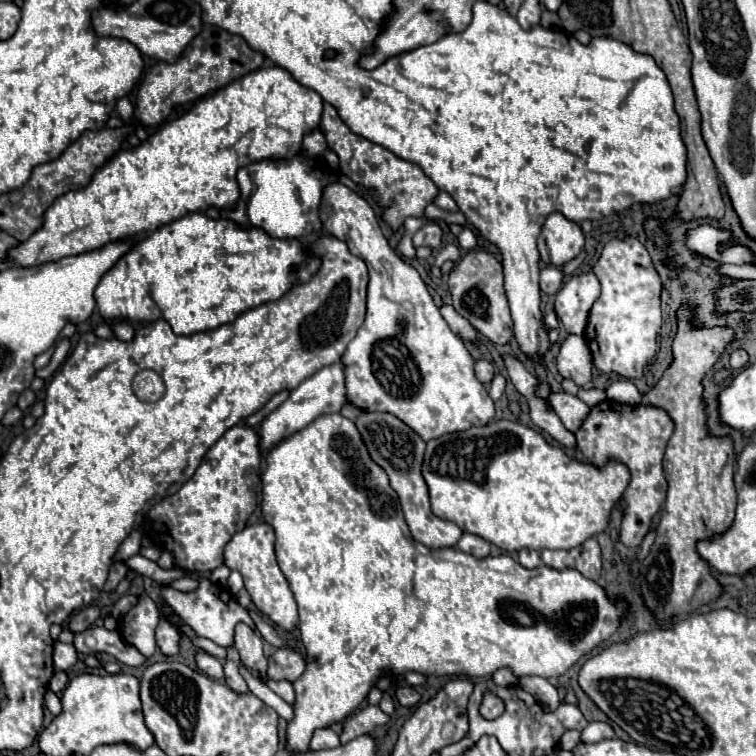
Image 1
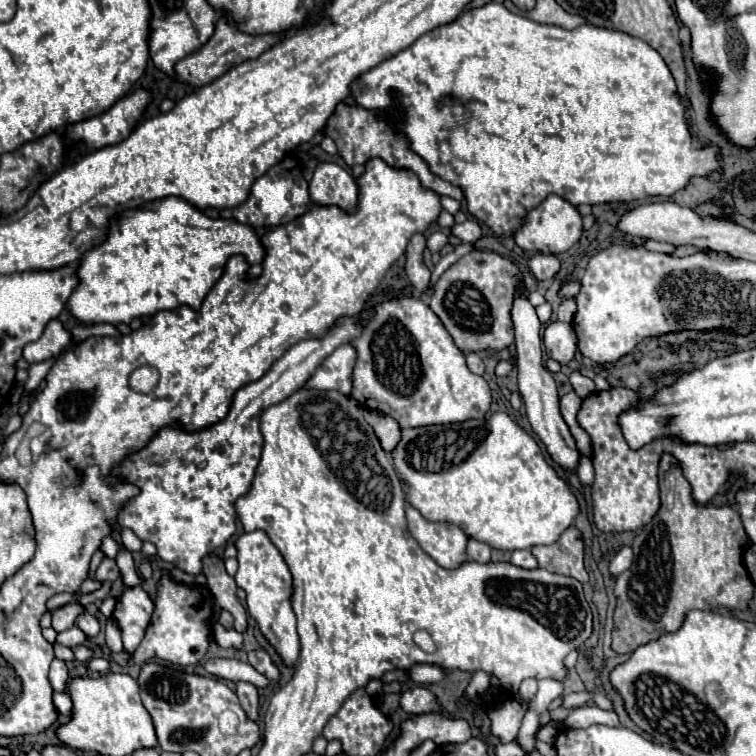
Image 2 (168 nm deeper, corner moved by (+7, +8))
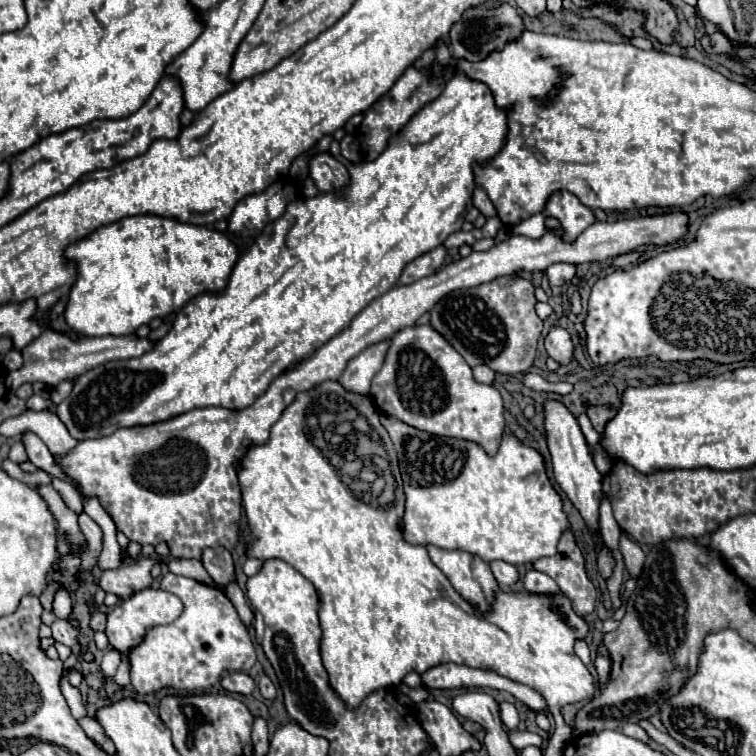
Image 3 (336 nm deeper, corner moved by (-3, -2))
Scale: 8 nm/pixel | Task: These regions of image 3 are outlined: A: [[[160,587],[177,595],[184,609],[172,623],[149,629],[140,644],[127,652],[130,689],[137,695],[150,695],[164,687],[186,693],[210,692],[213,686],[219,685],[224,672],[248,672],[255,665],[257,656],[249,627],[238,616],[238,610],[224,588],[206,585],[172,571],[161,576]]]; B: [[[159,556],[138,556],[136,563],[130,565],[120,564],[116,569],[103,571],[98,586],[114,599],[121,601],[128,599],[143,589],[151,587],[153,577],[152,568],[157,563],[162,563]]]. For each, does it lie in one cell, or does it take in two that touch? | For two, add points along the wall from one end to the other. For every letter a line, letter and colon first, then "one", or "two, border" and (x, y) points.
A: one
B: one

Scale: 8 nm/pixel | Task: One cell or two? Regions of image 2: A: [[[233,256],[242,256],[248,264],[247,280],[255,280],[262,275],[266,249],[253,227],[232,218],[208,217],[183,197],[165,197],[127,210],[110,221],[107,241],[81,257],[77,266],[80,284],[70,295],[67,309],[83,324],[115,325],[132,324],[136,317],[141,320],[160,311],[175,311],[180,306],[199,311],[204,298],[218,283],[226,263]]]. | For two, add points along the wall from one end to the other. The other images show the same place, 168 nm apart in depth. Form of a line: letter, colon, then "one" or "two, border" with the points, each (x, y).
A: one

